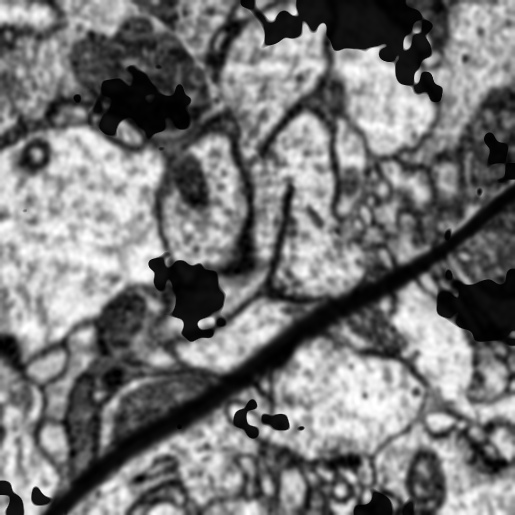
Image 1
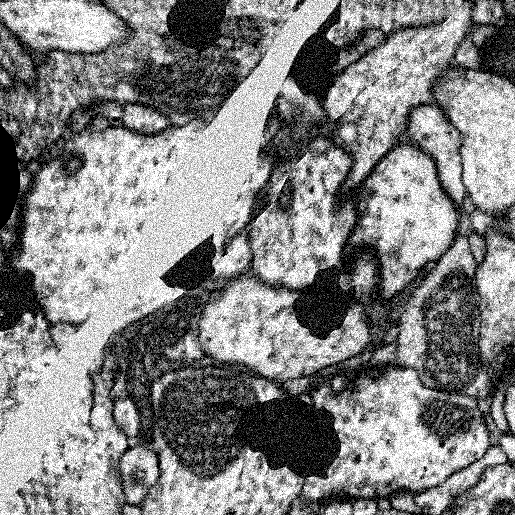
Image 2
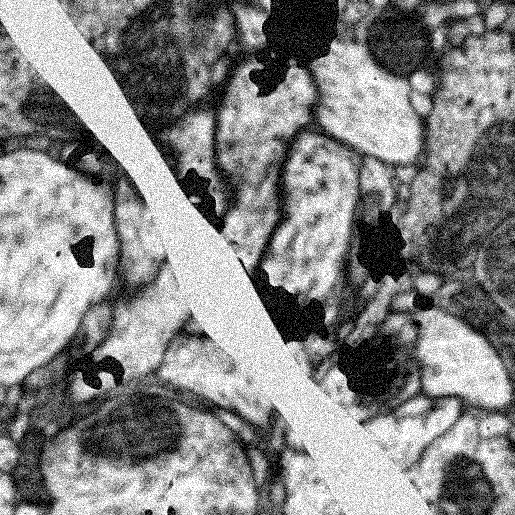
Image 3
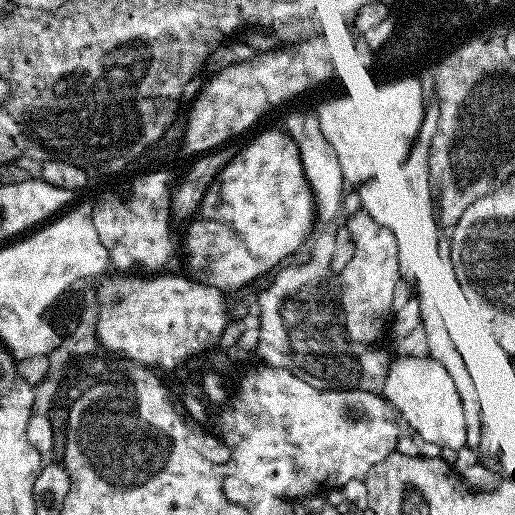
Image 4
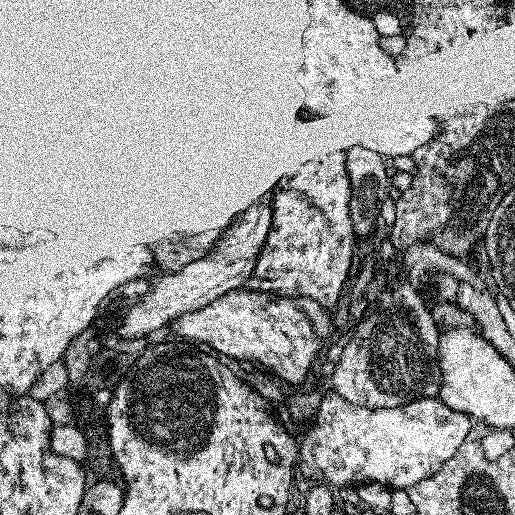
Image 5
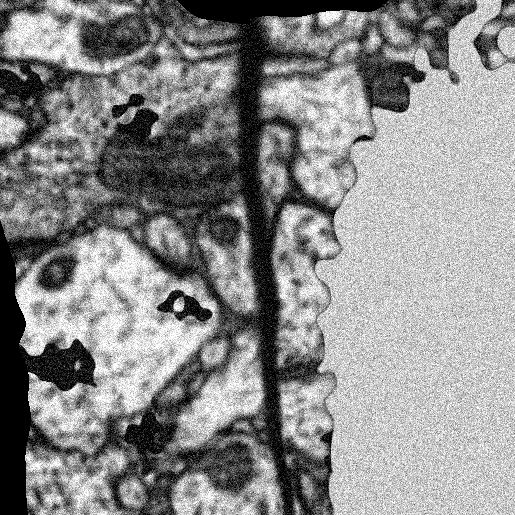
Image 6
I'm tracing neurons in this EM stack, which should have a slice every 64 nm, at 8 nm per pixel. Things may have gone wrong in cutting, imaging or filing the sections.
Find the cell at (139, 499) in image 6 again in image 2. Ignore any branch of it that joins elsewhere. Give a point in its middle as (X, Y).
(126, 415)

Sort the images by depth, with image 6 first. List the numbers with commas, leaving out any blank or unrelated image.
6, 3, 5, 1, 4, 2

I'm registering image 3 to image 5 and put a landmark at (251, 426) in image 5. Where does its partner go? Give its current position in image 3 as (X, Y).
(224, 451)

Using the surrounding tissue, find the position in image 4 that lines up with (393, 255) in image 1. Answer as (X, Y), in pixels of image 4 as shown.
(343, 288)

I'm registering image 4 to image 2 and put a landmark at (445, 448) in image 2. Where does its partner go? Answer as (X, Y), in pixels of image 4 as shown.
(360, 440)

